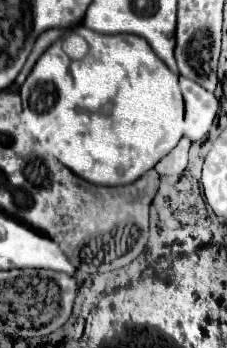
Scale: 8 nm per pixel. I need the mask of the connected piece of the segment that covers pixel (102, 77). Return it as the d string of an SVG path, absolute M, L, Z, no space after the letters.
M85 26L73 32L84 39L89 52L83 60L71 60L63 50L65 36L51 44L21 86L21 118L37 142L79 178L101 186L131 184L167 156L183 136L183 98L177 76L139 36L105 36Z

